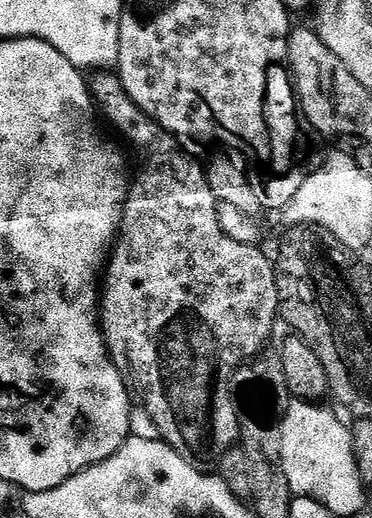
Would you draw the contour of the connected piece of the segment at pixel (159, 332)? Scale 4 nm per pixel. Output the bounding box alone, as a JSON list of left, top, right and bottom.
[90,74,279,470]

